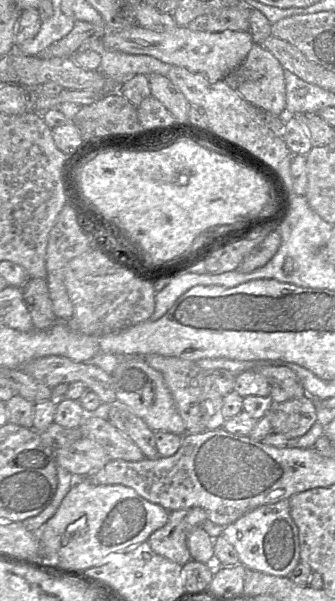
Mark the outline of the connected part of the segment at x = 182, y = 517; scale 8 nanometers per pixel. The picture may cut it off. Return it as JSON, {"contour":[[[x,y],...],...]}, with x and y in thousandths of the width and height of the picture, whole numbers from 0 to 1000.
{"contour":[[[597,844],[501,852],[496,874],[460,884],[439,902],[463,920],[546,942],[570,932],[558,890],[573,880],[603,874],[618,864],[618,854]]]}

